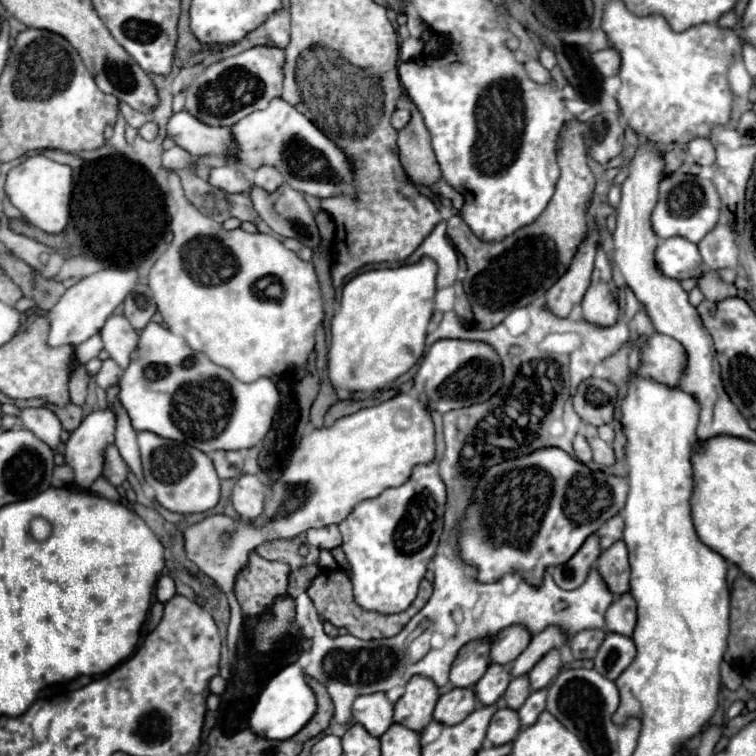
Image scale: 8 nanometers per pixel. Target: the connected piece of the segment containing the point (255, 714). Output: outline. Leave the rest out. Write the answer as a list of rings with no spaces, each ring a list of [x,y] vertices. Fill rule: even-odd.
[[[289,664],[287,668],[277,672],[259,692],[257,702],[249,716],[249,728],[251,732],[267,740],[287,740],[295,736],[299,728],[303,728],[307,720],[311,720],[313,714],[315,714],[315,694],[307,686],[299,664]]]

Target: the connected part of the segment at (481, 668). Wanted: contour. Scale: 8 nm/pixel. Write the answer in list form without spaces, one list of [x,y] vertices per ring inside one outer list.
[[[483,640],[469,642],[459,650],[449,672],[449,684],[453,688],[471,688],[477,684],[479,676],[483,676],[483,672],[489,668],[487,648],[489,640]]]

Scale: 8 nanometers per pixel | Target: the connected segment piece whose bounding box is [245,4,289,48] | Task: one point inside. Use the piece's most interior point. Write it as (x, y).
(274, 31)

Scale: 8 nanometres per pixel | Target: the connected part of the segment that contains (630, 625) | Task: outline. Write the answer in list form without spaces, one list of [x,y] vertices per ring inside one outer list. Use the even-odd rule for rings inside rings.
[[[627,592],[623,596],[617,596],[613,600],[613,604],[609,606],[609,610],[605,614],[605,628],[607,628],[607,632],[631,636],[635,630],[635,620],[637,620],[635,600]]]

